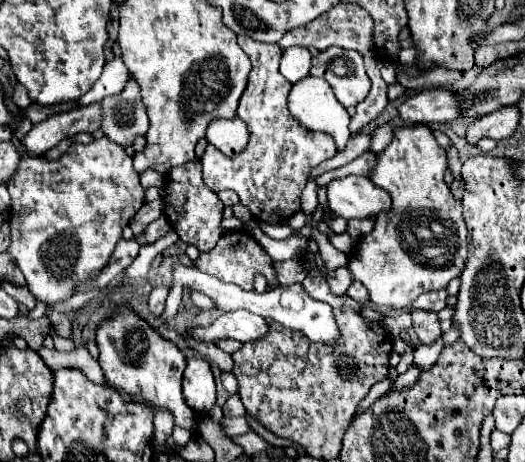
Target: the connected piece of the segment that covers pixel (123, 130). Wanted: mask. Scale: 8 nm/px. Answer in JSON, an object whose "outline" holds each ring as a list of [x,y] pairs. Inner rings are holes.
{"outline":[[[129,79],[123,93],[105,97],[103,105],[103,133],[119,145],[131,145],[137,135],[145,135],[149,127],[147,111],[139,99],[139,85]]]}

